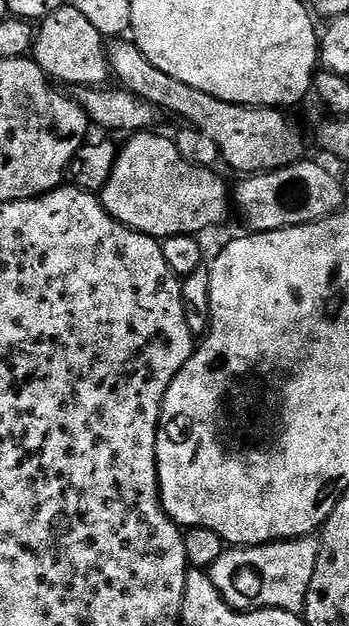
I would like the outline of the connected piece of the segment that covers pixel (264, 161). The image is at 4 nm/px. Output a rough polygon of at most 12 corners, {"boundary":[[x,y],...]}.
{"boundary":[[108,46],[123,89],[206,132],[241,175],[305,157],[283,109],[239,106]]}

